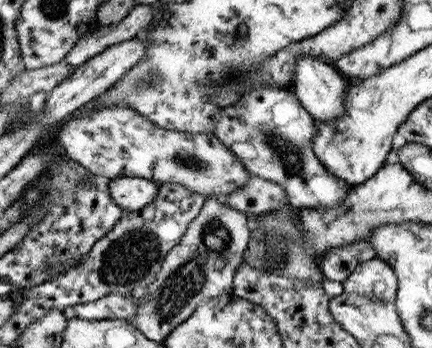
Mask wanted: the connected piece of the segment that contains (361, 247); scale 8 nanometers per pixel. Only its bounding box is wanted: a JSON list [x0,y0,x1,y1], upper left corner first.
[319,242,377,283]

